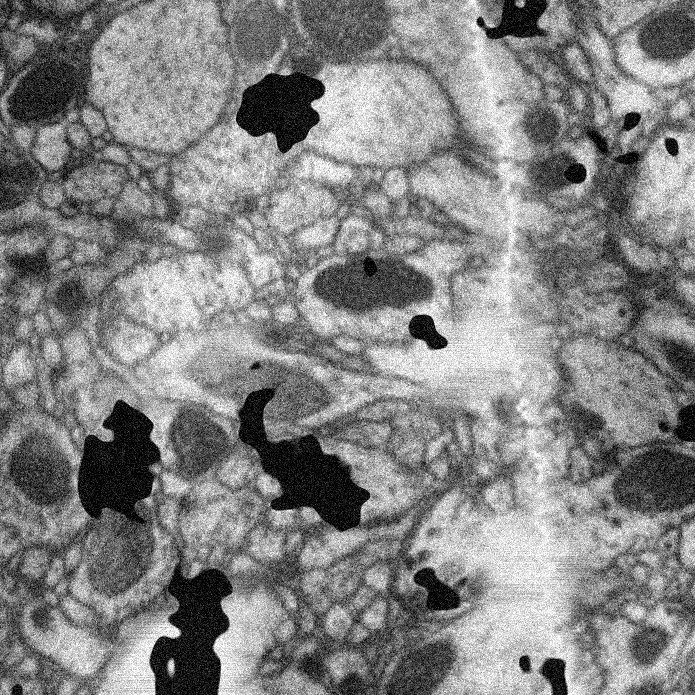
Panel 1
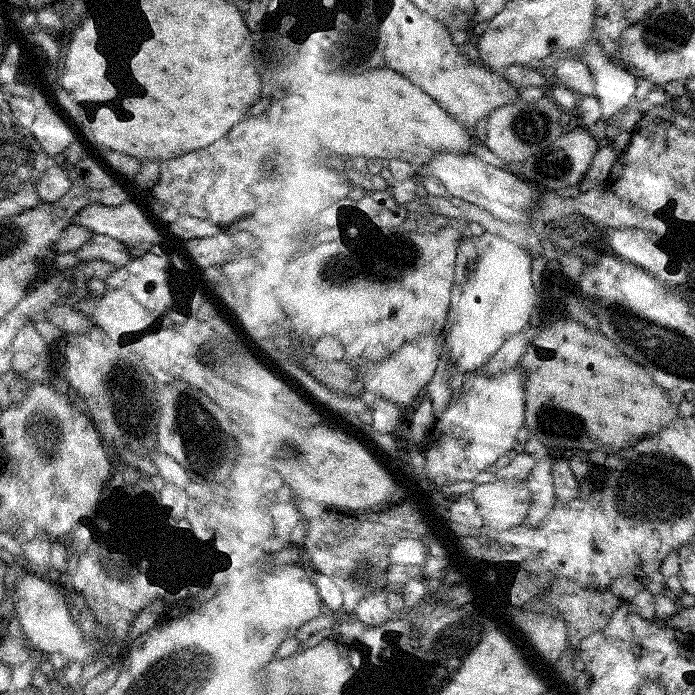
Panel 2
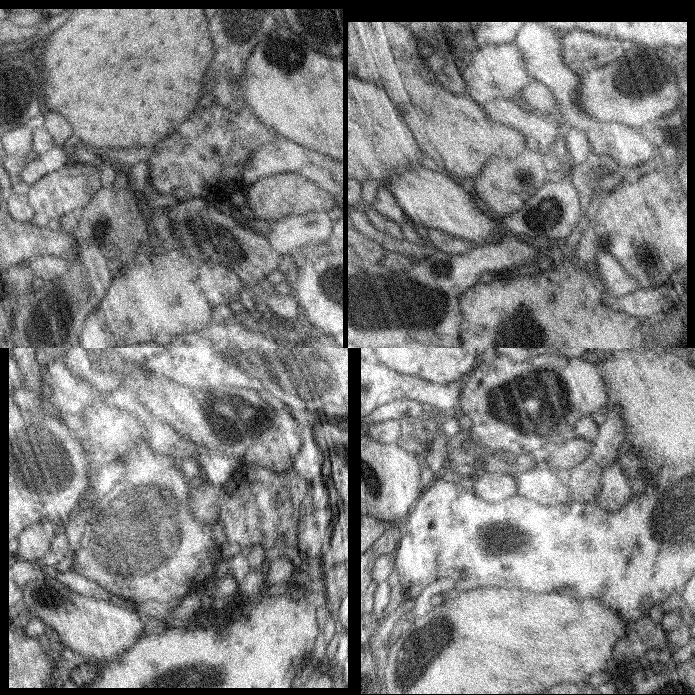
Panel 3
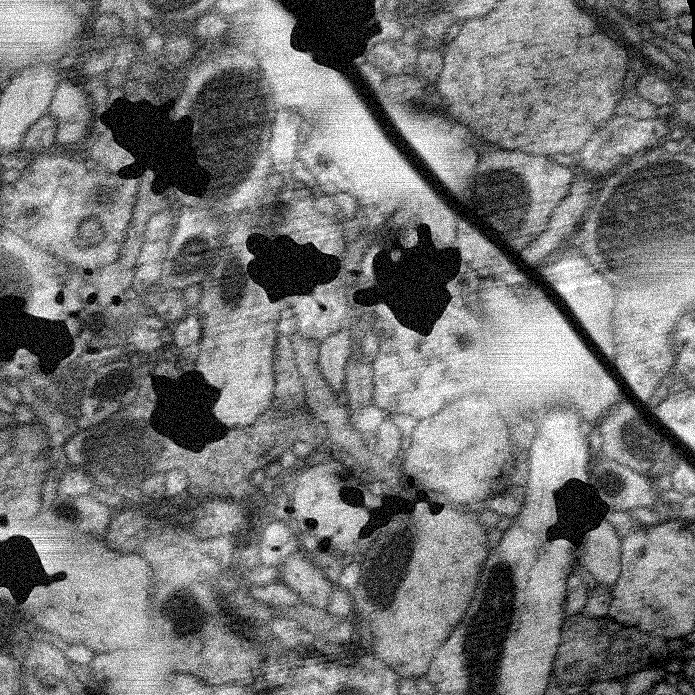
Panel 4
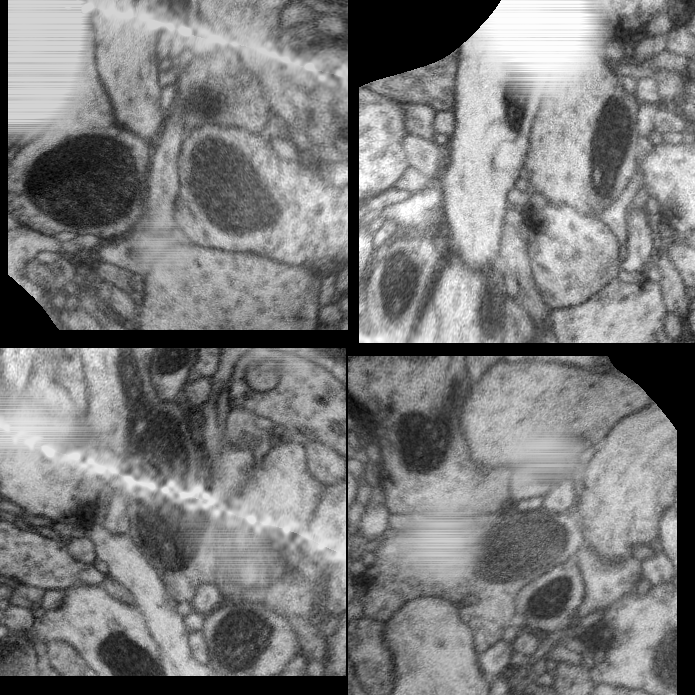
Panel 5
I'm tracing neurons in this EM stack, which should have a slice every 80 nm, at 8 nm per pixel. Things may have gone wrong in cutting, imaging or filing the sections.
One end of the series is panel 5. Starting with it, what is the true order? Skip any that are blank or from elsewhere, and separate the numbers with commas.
5, 4, 2, 1, 3

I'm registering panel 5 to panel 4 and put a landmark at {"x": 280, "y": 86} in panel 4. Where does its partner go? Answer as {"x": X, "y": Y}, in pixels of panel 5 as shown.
{"x": 135, "y": 543}

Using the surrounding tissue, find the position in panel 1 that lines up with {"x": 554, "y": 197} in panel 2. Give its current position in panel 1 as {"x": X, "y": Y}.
{"x": 565, "y": 207}

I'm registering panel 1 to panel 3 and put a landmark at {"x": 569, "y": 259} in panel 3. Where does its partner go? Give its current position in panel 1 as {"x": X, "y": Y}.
{"x": 573, "y": 226}

